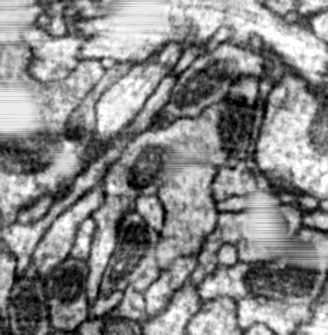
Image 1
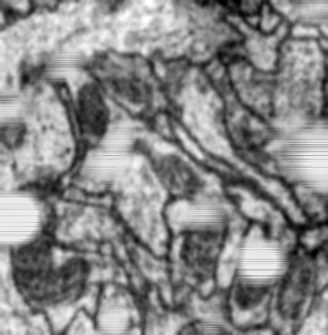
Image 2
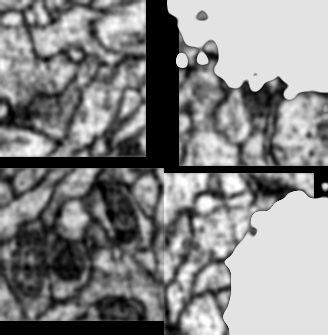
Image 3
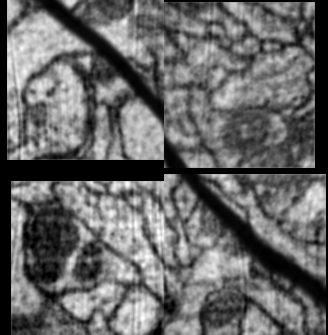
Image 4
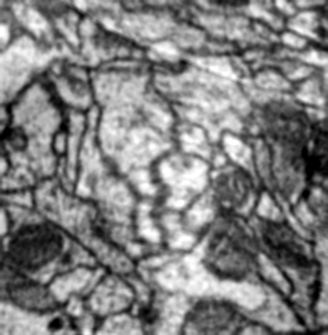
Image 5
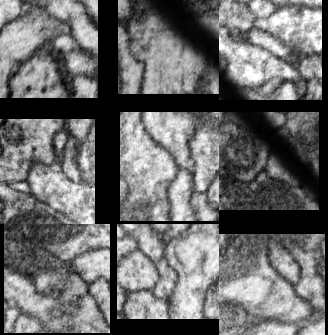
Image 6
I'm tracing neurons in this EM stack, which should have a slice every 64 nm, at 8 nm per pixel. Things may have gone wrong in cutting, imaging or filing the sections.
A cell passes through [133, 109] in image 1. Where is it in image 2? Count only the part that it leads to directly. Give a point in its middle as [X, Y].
[202, 113]

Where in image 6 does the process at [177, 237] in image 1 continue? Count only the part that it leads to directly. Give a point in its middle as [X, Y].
[177, 64]

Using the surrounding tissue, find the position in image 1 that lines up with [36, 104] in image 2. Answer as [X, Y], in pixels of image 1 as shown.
[294, 111]

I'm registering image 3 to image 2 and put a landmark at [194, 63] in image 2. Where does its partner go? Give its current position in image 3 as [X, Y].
[117, 57]

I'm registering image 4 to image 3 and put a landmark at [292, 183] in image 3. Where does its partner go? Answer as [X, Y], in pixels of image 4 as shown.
[45, 152]

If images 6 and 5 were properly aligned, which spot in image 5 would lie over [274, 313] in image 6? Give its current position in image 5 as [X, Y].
[269, 320]

